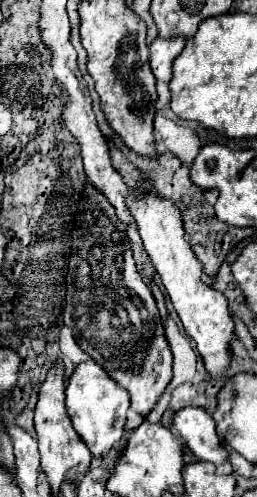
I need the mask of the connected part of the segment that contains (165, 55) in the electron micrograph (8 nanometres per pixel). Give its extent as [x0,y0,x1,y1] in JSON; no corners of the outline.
[150,37,186,81]

